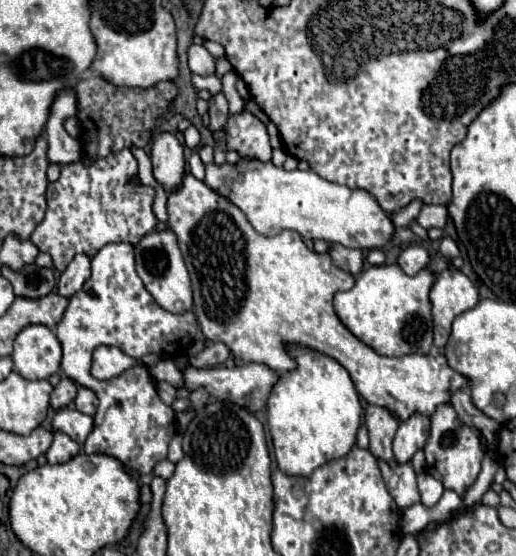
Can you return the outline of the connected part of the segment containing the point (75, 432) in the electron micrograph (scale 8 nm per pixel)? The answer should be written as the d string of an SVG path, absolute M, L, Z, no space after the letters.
M64 408L58 410L54 416L54 430L60 430L64 434L68 434L74 442L78 442L80 446L86 442L88 434L92 432L92 416L86 416L74 408Z

